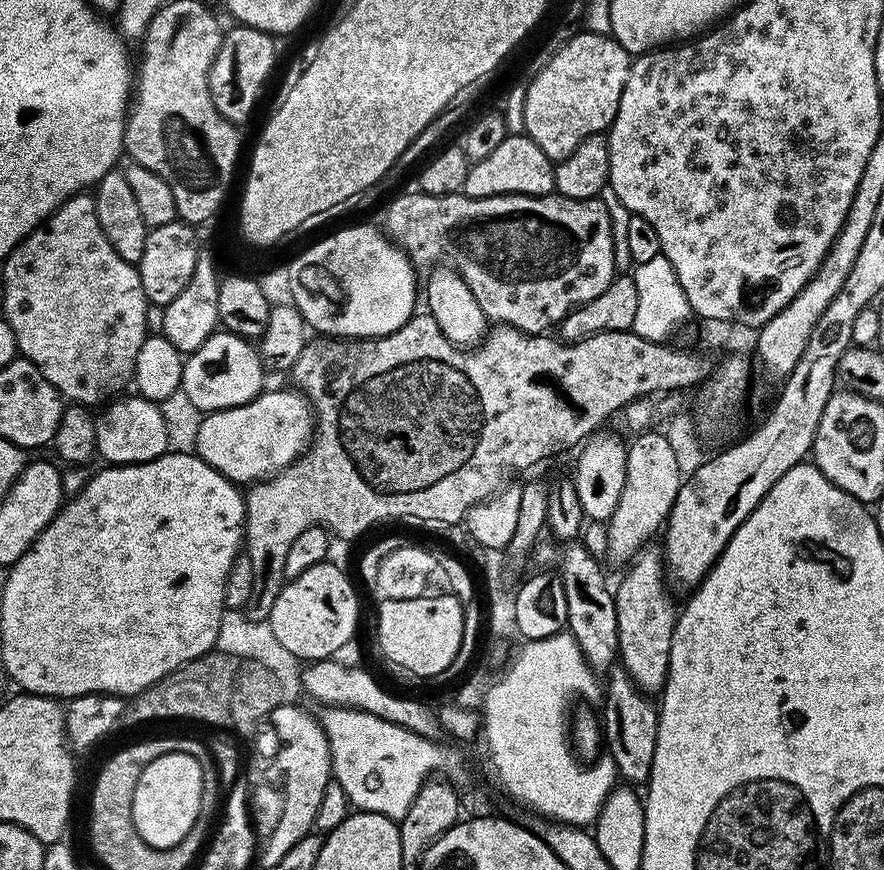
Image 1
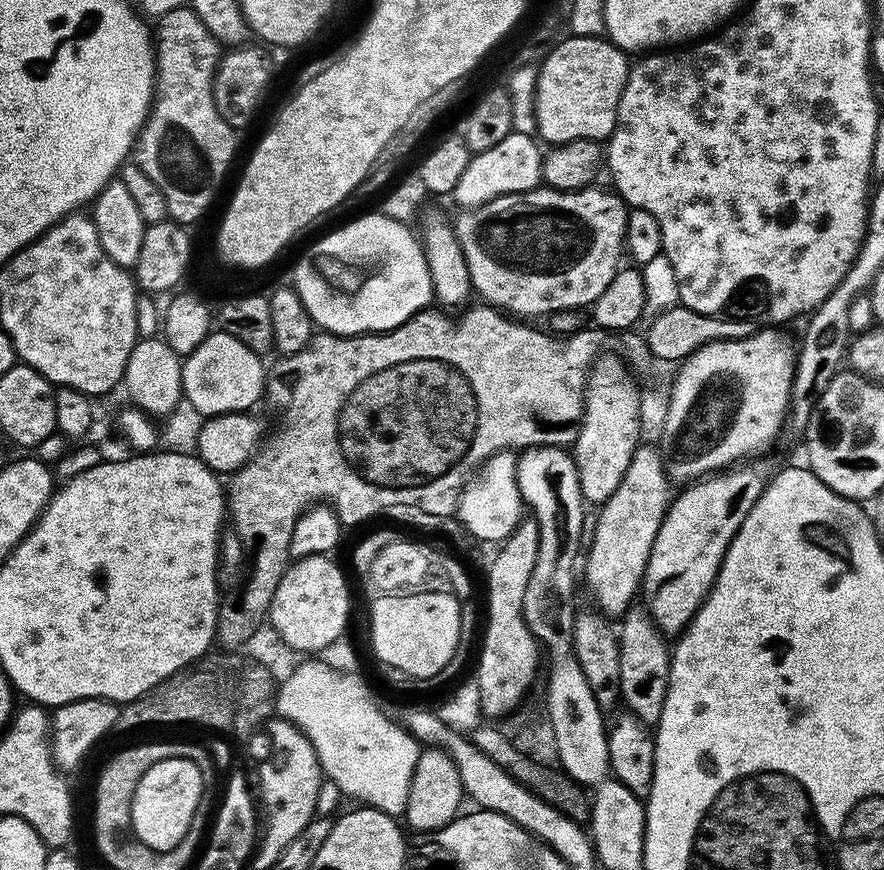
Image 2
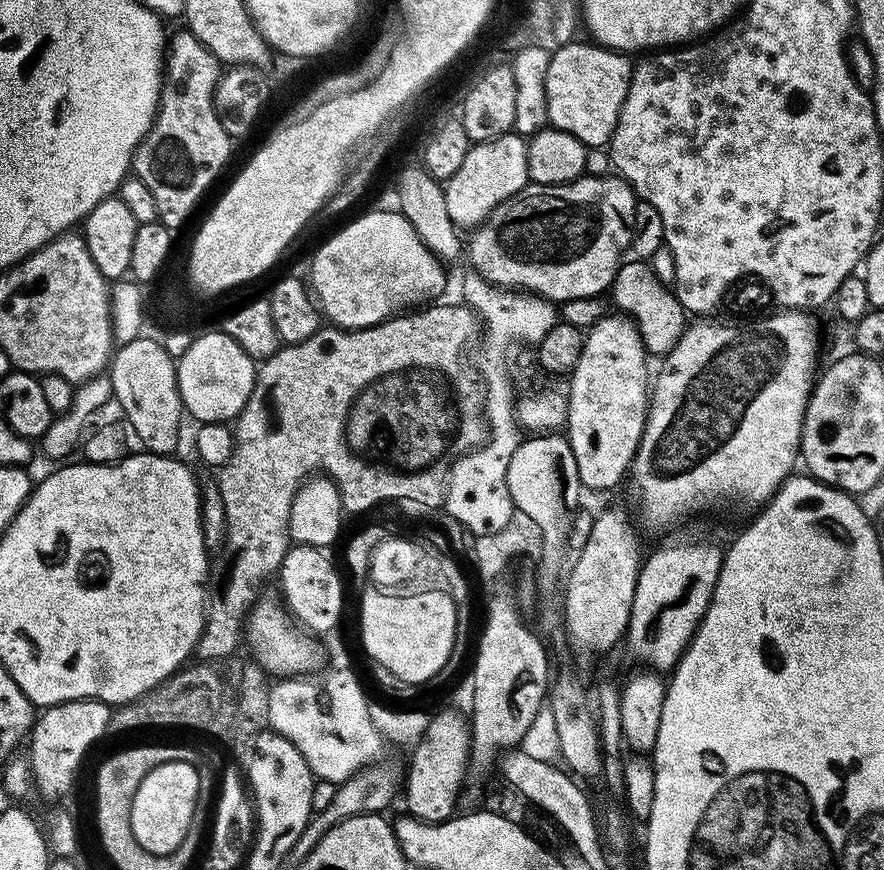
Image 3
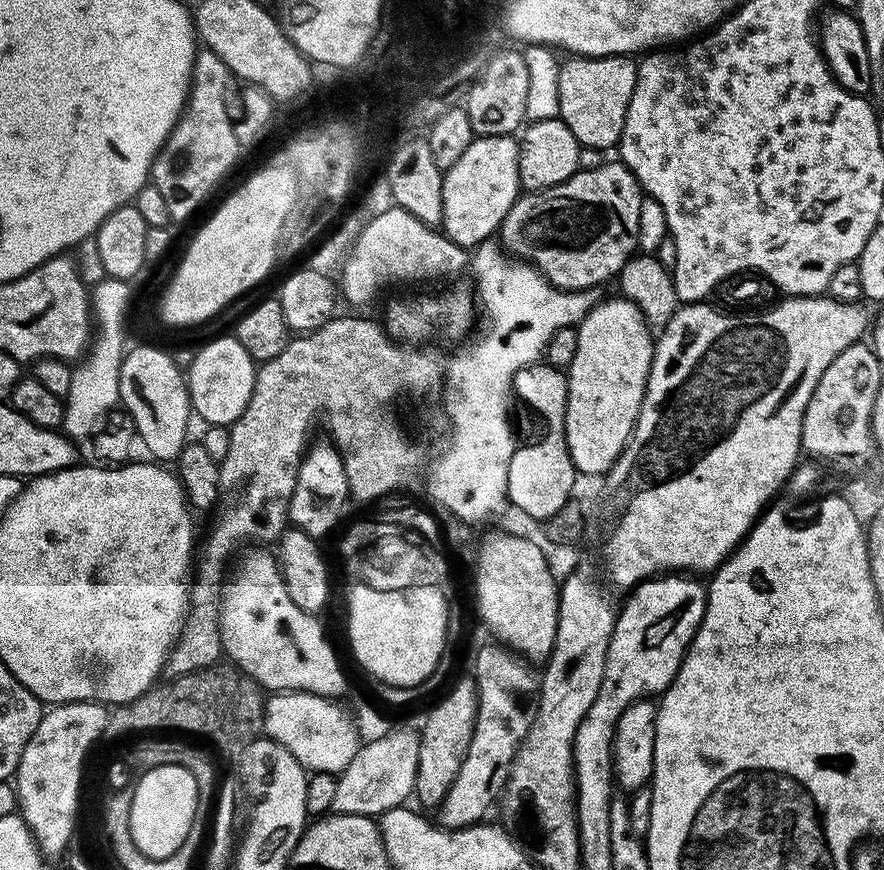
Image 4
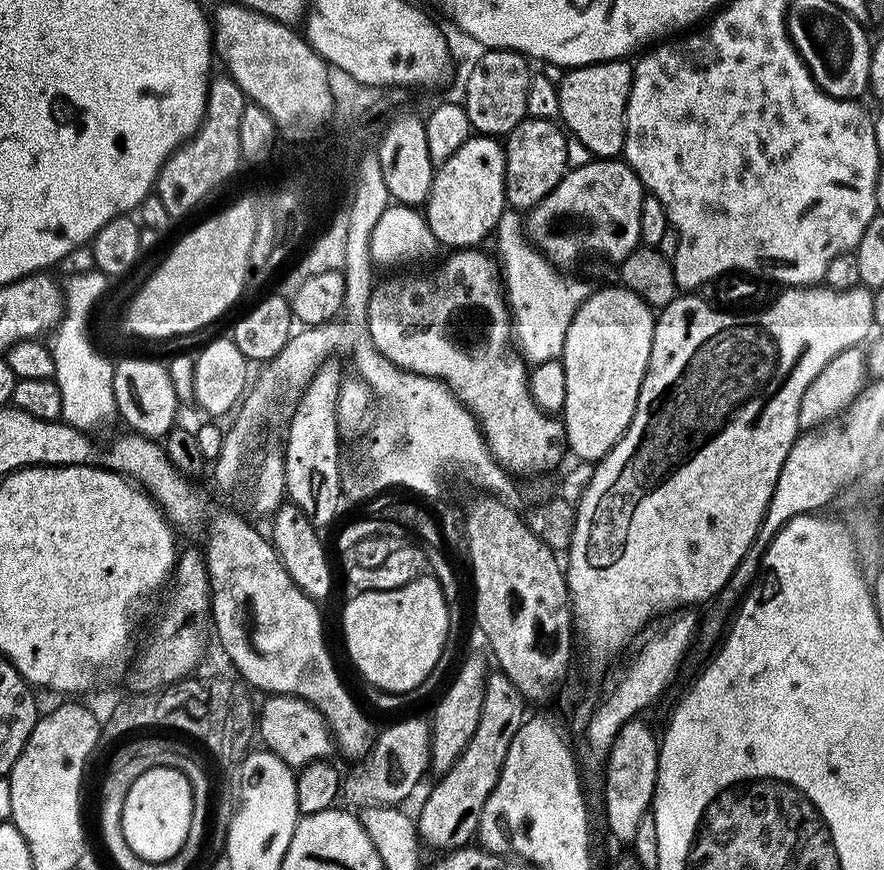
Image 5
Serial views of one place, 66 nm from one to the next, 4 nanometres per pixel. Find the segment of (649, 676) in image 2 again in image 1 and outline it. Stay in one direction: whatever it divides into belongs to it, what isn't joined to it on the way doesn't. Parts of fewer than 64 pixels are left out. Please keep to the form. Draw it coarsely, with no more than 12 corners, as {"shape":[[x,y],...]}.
{"shape":[[659,547],[615,585],[619,663],[663,693],[678,604]]}

